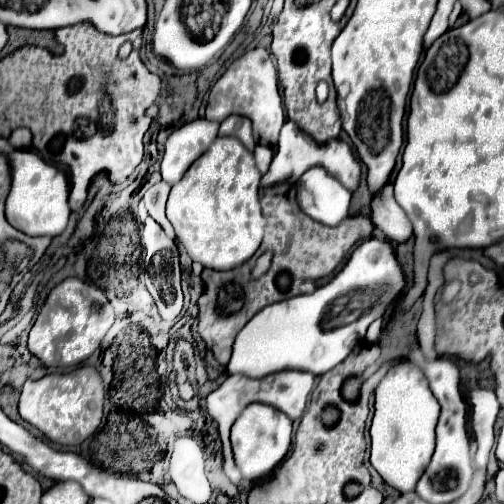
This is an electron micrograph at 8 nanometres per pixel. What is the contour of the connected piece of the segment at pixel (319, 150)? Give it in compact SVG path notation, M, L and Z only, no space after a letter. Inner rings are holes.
M287 120L281 128L277 154L273 156L273 162L267 170L267 174L261 178L261 186L273 186L279 182L297 182L301 178L301 174L305 170L309 170L311 166L323 166L329 174L339 178L341 184L345 188L349 188L351 192L355 192L359 186L359 162L349 152L349 144L345 144L343 140L329 140L327 144L317 144L309 134L301 132L297 128L297 124L291 120Z

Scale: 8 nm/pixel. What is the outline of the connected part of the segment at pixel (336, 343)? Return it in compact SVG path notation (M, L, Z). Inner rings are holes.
M369 238L363 246L355 248L343 270L325 286L311 294L299 294L269 304L257 312L235 338L229 374L237 372L251 378L263 378L279 370L305 370L321 376L351 354L351 350L365 338L369 324L385 314L387 306L403 292L403 288L405 276L393 246ZM353 290L381 290L383 302L369 306L369 312L361 312L353 318L353 310L347 308L347 304L337 304L337 300L343 300L343 296Z

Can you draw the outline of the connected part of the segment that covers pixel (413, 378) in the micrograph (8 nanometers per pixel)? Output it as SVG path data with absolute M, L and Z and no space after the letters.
M405 360L391 366L387 382L375 390L375 416L371 424L371 464L381 478L399 492L413 492L435 450L439 402L427 386L423 370Z

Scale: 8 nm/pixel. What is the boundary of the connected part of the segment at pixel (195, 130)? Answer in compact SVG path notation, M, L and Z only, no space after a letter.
M193 120L177 128L165 142L165 154L161 162L163 180L169 184L179 182L187 168L217 138L217 130L219 124L211 120Z

